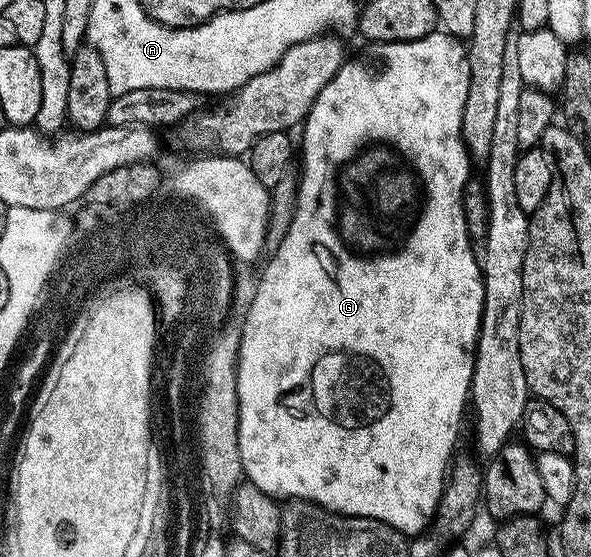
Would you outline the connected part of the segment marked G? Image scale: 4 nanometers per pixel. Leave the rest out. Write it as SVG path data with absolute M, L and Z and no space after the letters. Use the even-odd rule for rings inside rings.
M431 34L431 35L428 35L428 47L408 47L408 46L406 46L406 44L405 44L405 43L368 43L368 44L367 44L367 46L365 46L365 48L366 48L366 49L365 49L365 51L364 51L364 52L362 52L362 53L361 53L361 55L360 55L360 56L358 56L358 57L357 57L357 59L356 59L356 60L354 60L354 61L353 61L353 63L352 63L352 60L351 60L351 61L345 61L345 62L344 62L344 64L342 64L342 65L341 65L341 67L340 67L340 68L339 68L339 69L338 69L338 73L337 73L337 74L336 74L336 75L335 75L335 77L334 77L334 78L332 78L332 79L331 79L331 81L330 81L330 82L328 82L328 84L327 84L327 85L325 85L325 86L324 86L324 88L323 88L323 89L322 89L322 93L321 93L321 94L320 94L320 95L319 95L319 97L318 97L318 98L316 98L316 101L315 101L315 103L314 103L314 105L313 105L313 106L312 106L312 108L310 108L310 110L309 110L309 111L308 111L308 116L306 116L306 117L305 117L305 118L304 118L304 122L303 122L303 124L302 124L302 130L304 130L304 136L302 136L302 137L301 137L301 139L298 139L298 155L299 155L299 158L300 158L300 155L301 155L301 157L302 157L302 158L304 158L304 160L302 160L302 161L301 161L301 163L300 163L300 167L301 167L301 171L298 171L298 182L299 182L299 184L300 184L300 188L299 188L299 189L298 189L298 193L297 193L297 194L296 194L296 209L295 209L295 211L293 211L293 212L292 212L292 220L291 220L291 221L290 221L290 225L289 225L289 226L288 226L288 232L287 232L287 233L286 233L286 237L285 237L285 238L284 238L284 240L283 240L283 241L281 241L281 243L280 243L280 244L278 244L278 246L276 246L276 247L275 247L275 249L274 249L274 254L273 254L273 255L276 255L276 256L274 256L274 257L273 257L273 259L272 259L272 260L270 260L270 261L269 261L269 263L268 263L268 264L266 264L266 265L265 265L265 267L264 267L264 276L262 276L262 277L261 277L261 279L260 279L260 285L259 285L259 286L258 286L258 287L257 287L257 289L256 289L256 291L255 291L255 289L254 289L254 296L253 296L253 297L252 297L252 298L251 298L251 301L250 301L250 304L251 304L251 303L252 303L252 305L251 305L251 307L250 307L250 309L249 309L249 311L248 311L248 317L247 317L247 319L246 319L246 323L245 323L245 325L244 325L244 327L243 327L243 326L242 326L242 330L241 330L241 331L240 331L240 356L239 356L239 357L238 357L238 361L237 361L237 362L236 362L236 373L237 373L237 393L238 393L238 405L239 405L239 406L240 406L240 421L239 421L239 423L238 423L238 446L239 446L239 448L240 448L240 449L241 449L241 465L242 465L242 467L243 467L243 474L244 474L244 475L245 475L245 476L246 476L246 477L247 477L247 480L248 480L248 481L249 481L249 482L250 482L250 483L251 483L251 484L252 484L252 485L253 485L253 486L255 486L255 487L257 487L257 489L258 489L258 490L261 490L261 491L262 491L262 493L264 493L264 494L266 494L266 495L269 495L269 496L271 496L271 497L275 497L275 498L276 498L276 499L277 499L277 500L280 500L280 501L307 501L307 502L309 502L309 503L319 503L319 504L320 504L320 506L322 506L322 507L325 507L325 509L326 509L326 510L328 510L328 511L334 511L334 512L336 512L336 514L338 514L338 515L357 515L357 516L358 516L358 517L366 517L366 518L367 518L367 519L377 519L377 520L378 520L378 521L382 521L382 522L383 522L383 523L385 523L385 524L386 524L386 525L390 525L390 526L391 526L391 527L393 527L393 528L394 528L394 529L398 529L398 530L399 530L399 531L401 531L401 532L402 532L402 534L404 534L404 535L405 535L405 536L406 536L406 537L416 537L416 536L412 536L412 535L416 535L416 534L418 534L418 533L419 533L419 531L420 531L420 530L422 530L422 529L423 529L423 527L424 527L424 526L426 526L426 525L427 525L427 523L428 523L428 526L429 526L429 524L431 524L431 523L432 523L432 522L433 522L433 520L435 520L435 518L436 518L436 510L437 510L437 509L438 509L438 505L439 505L439 504L440 504L440 498L441 498L441 497L442 497L442 493L443 493L443 492L444 492L444 484L445 484L445 482L446 482L446 476L447 476L447 475L448 475L448 474L449 474L449 471L450 471L450 464L451 464L451 463L452 463L452 462L453 462L453 459L454 459L454 454L453 454L453 455L452 455L452 450L454 450L454 449L455 449L455 447L456 447L456 438L458 438L458 437L459 437L459 435L460 435L460 422L462 422L462 421L463 421L463 419L464 419L464 407L465 407L465 411L466 411L466 408L467 408L467 407L468 407L468 406L469 406L469 403L470 403L470 392L471 392L471 390L472 390L472 375L473 375L473 374L474 374L474 372L475 372L475 361L476 361L476 344L477 344L477 343L478 343L478 341L479 341L479 335L480 335L480 325L481 325L481 323L482 323L482 321L483 321L483 311L484 311L484 272L483 272L483 270L482 270L482 263L481 263L481 260L480 260L480 259L479 259L479 258L478 258L478 253L477 253L477 257L476 257L476 251L475 251L475 249L474 249L474 248L476 248L476 247L475 247L475 246L474 246L474 240L473 240L473 239L472 239L472 238L471 238L471 236L470 236L470 235L469 235L469 233L468 233L468 225L467 225L467 221L466 221L466 217L465 217L465 216L464 216L464 209L463 209L463 195L464 195L464 190L465 190L465 189L466 189L466 185L467 185L467 183L468 183L468 181L469 181L469 178L470 178L470 172L468 172L468 163L469 163L469 164L470 164L470 156L469 156L469 153L468 153L468 146L467 146L467 144L465 144L465 143L464 143L464 137L463 137L463 131L462 131L462 115L463 115L463 113L464 113L464 110L463 110L463 109L461 109L461 107L460 107L460 69L466 69L466 73L470 73L470 65L469 65L469 64L468 64L468 53L467 53L467 50L466 50L466 47L465 47L465 44L464 44L464 43L463 43L463 42L460 42L460 44L459 44L459 45L458 45L458 46L456 46L456 47L452 47L452 45L450 45L450 47L444 47L444 35L443 35L443 36L442 36L442 37L441 37L441 39L436 39L436 38L434 38L434 36L433 36L433 35L432 35L432 34Z

